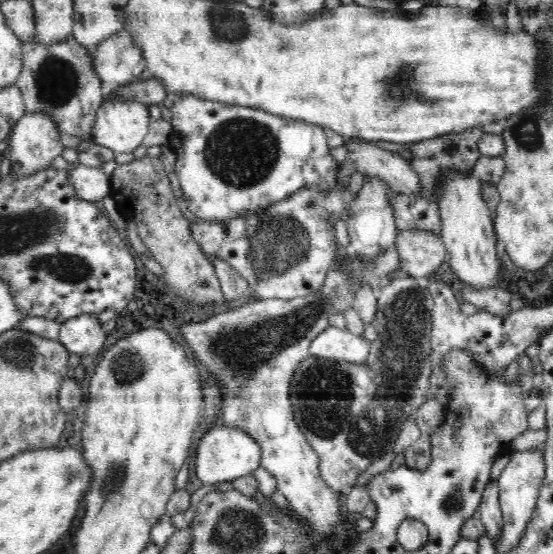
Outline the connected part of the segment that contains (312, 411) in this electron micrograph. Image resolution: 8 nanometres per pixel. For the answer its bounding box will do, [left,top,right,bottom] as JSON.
[290,276,434,493]

